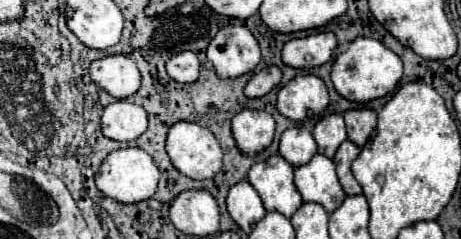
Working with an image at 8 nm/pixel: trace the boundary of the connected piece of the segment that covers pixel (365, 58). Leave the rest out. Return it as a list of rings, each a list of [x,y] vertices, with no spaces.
[[[356,38],[350,48],[336,56],[332,64],[332,82],[340,96],[354,102],[368,102],[392,92],[402,78],[402,60],[376,38]]]

